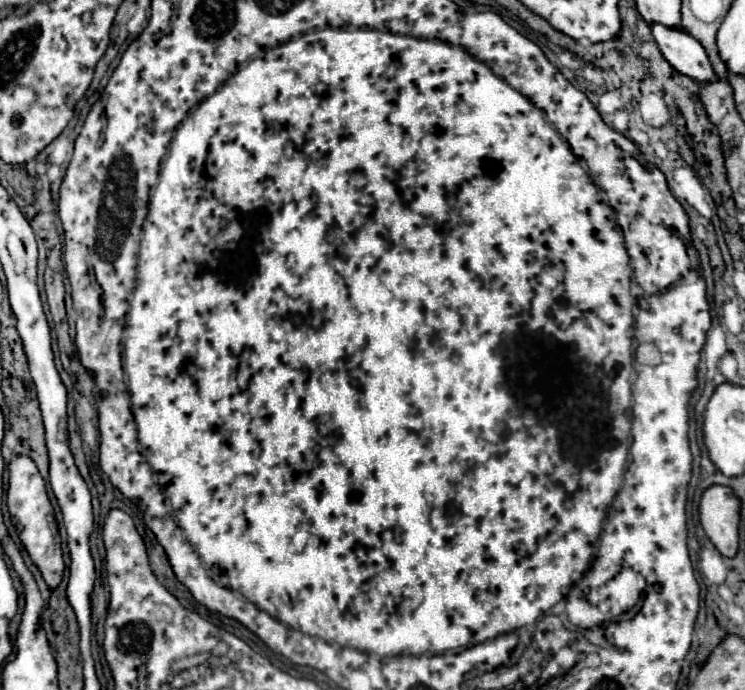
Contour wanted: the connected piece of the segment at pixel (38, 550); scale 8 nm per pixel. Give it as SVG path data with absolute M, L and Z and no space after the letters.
M14 456L8 470L10 470L10 488L6 494L8 510L10 510L12 518L16 520L18 536L20 536L30 560L38 566L48 588L54 590L62 582L66 566L64 566L64 558L62 558L62 542L60 542L56 520L54 520L54 510L52 510L50 498L46 494L46 484L42 482L42 476L40 476L36 464L28 456Z

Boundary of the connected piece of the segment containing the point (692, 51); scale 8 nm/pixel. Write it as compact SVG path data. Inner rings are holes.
M652 24L652 32L660 52L674 70L696 80L698 84L718 82L708 54L704 52L702 44L698 44L698 40L694 40L688 32L666 28L662 24Z

